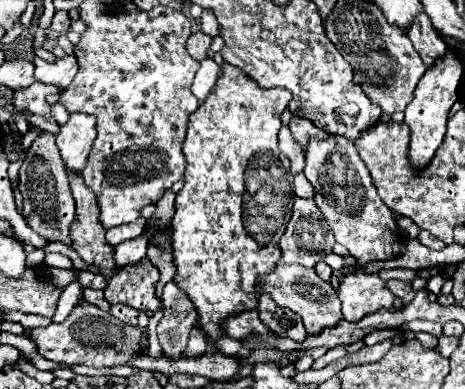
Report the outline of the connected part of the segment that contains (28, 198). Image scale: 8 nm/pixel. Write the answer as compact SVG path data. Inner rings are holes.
M40 130L40 136L26 150L26 156L20 166L20 182L18 188L24 196L22 212L28 212L26 222L40 236L50 236L50 242L62 242L70 246L70 226L76 218L76 204L70 194L68 172L64 162L60 160L54 134Z

